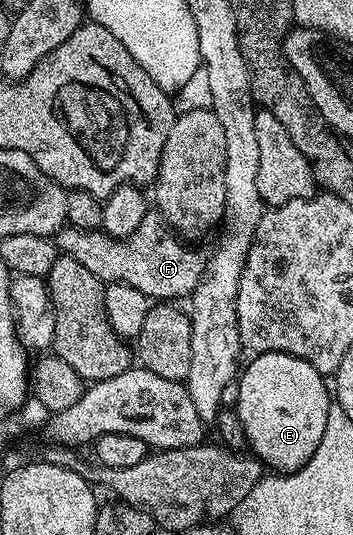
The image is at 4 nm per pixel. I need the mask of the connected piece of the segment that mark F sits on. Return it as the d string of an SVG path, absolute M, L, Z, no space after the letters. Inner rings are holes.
M158 212L142 216L142 224L129 238L111 238L103 230L78 230L65 225L54 235L57 251L78 260L102 284L124 282L138 289L149 300L187 299L198 288L204 275L206 254L195 250L165 222Z

